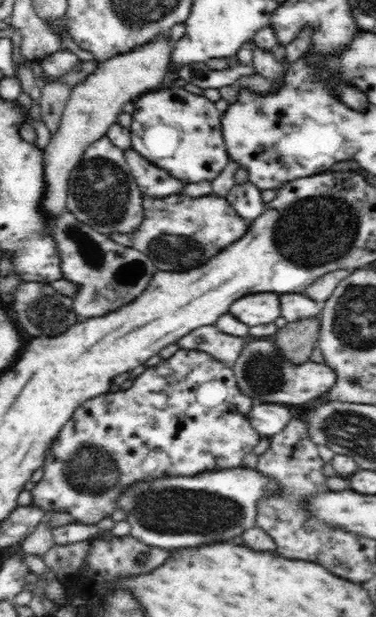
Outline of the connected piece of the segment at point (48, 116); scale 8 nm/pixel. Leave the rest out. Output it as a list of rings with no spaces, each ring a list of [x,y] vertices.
[[[58,80],[45,82],[45,84],[41,83],[41,88],[42,93],[39,100],[40,116],[52,135],[59,128],[64,106],[69,100],[72,89]]]

